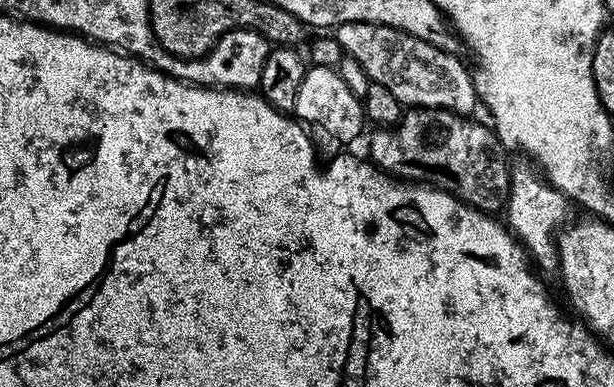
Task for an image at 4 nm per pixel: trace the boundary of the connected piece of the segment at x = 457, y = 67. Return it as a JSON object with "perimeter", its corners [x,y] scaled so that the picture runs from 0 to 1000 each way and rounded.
{"perimeter":[[[562,59],[547,75],[547,98],[557,119],[562,140],[572,142],[599,189],[604,214],[625,220],[645,261],[669,276],[715,276],[741,287],[744,297],[770,300],[772,274],[780,274],[779,235],[772,225],[772,199],[767,176],[759,176],[744,150],[741,134],[725,132],[697,106],[687,106],[684,96],[671,96],[671,85],[658,85],[651,75],[638,75],[632,65],[612,65],[611,59]]]}

